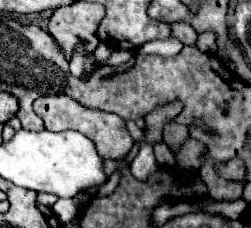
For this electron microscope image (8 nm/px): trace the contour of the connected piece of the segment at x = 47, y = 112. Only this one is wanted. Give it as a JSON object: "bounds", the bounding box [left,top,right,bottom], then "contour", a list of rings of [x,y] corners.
{"bounds":[33,95,133,159],"contour":[[[67,95],[39,97],[33,103],[33,109],[45,121],[45,129],[49,129],[49,131],[75,129],[75,131],[87,135],[97,145],[97,151],[99,151],[99,155],[103,155],[103,159],[123,159],[133,147],[133,139],[131,139],[131,135],[129,135],[129,131],[125,127],[125,121],[115,113],[85,107],[85,105],[77,103],[75,99],[71,99]]]}

